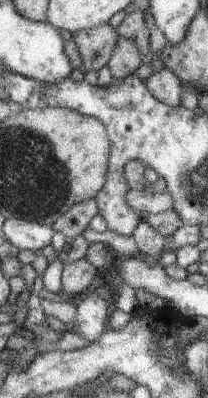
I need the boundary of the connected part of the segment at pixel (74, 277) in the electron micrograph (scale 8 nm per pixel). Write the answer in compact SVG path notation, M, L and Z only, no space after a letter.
M84 259L64 265L61 273L63 296L68 299L83 297L94 276L96 269Z

